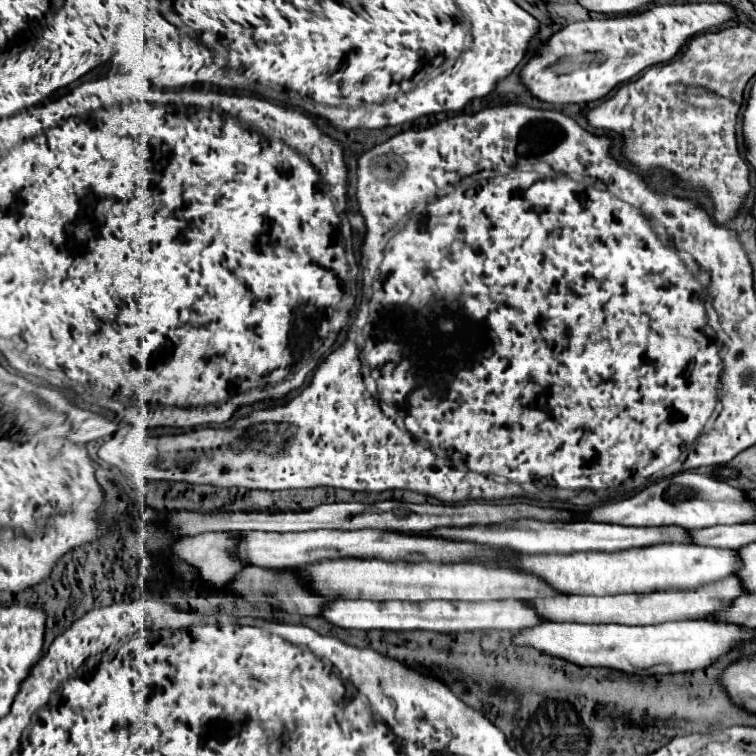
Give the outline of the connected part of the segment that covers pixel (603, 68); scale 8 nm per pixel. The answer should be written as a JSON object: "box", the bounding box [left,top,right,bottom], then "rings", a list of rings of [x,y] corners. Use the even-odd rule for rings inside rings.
{"box":[520,4,734,104],"rings":[[[662,4],[644,14],[574,22],[558,30],[522,66],[520,80],[542,102],[584,104],[604,98],[616,84],[628,82],[642,70],[668,62],[680,46],[698,32],[734,20],[728,4]]]}

